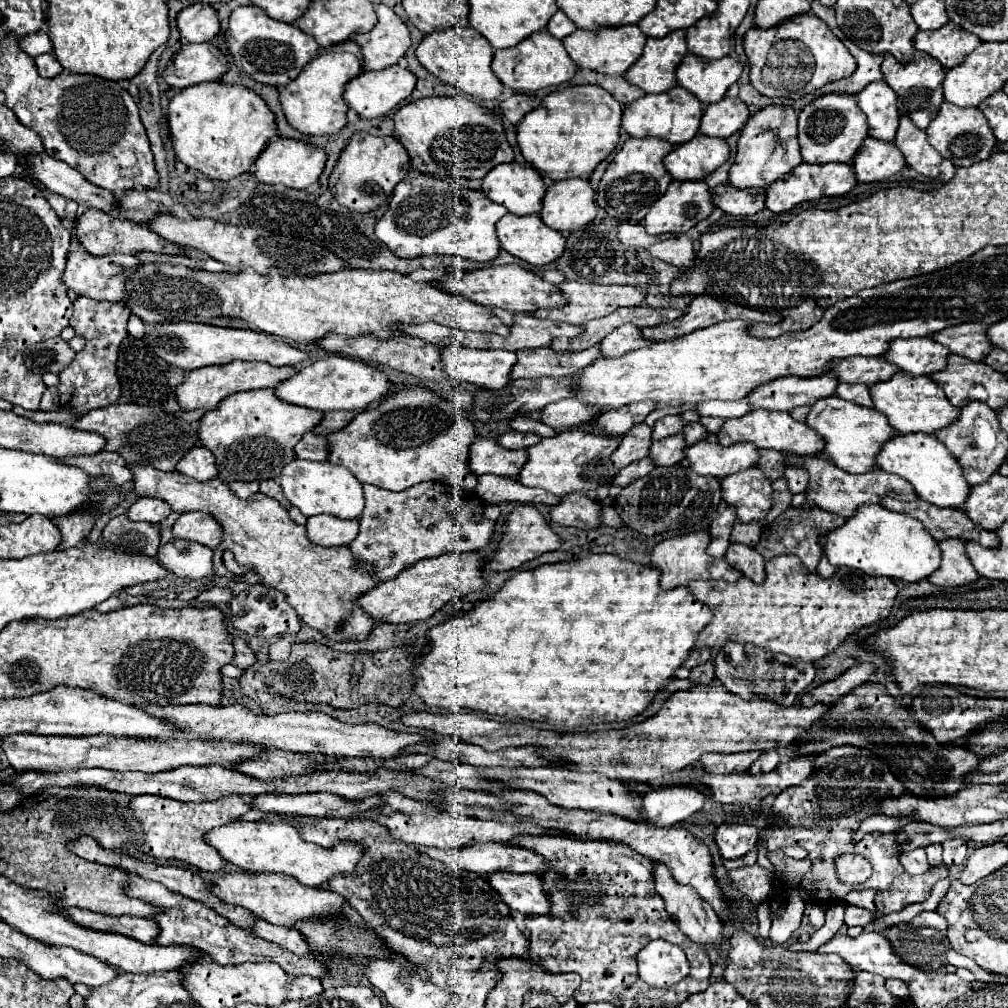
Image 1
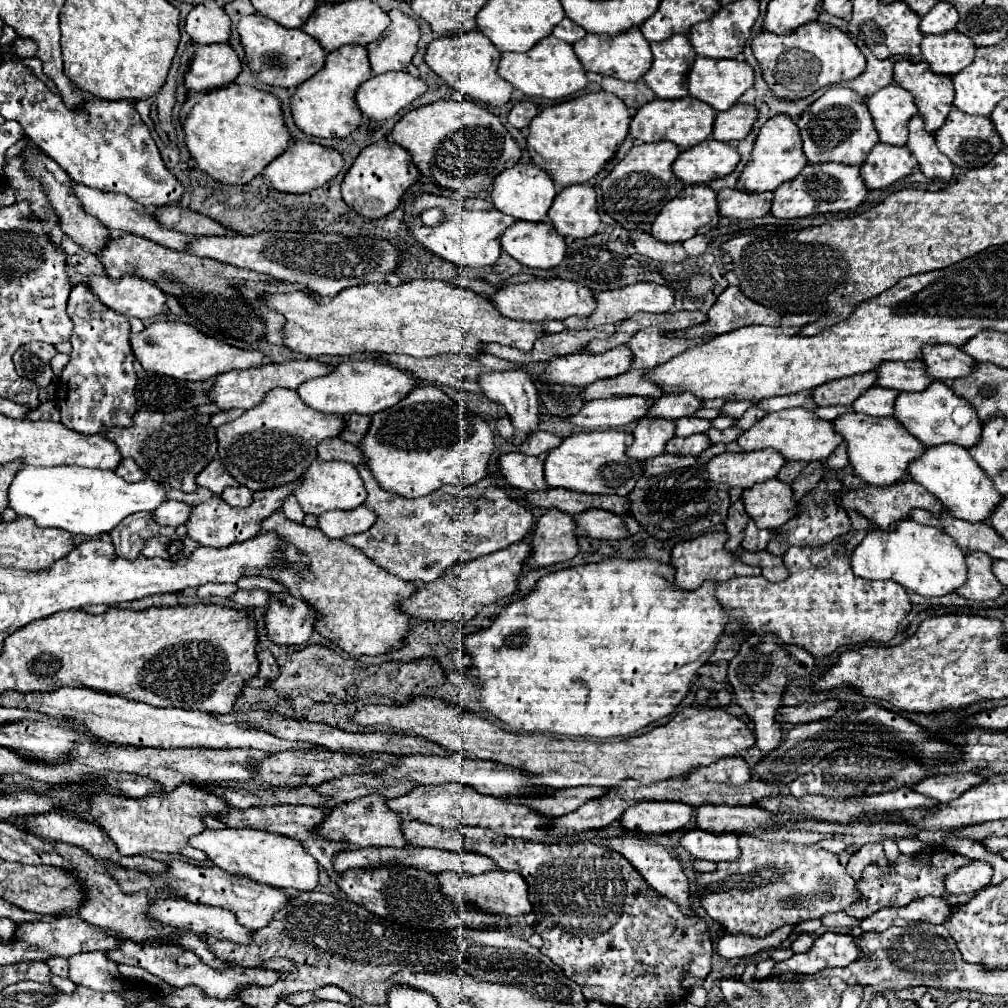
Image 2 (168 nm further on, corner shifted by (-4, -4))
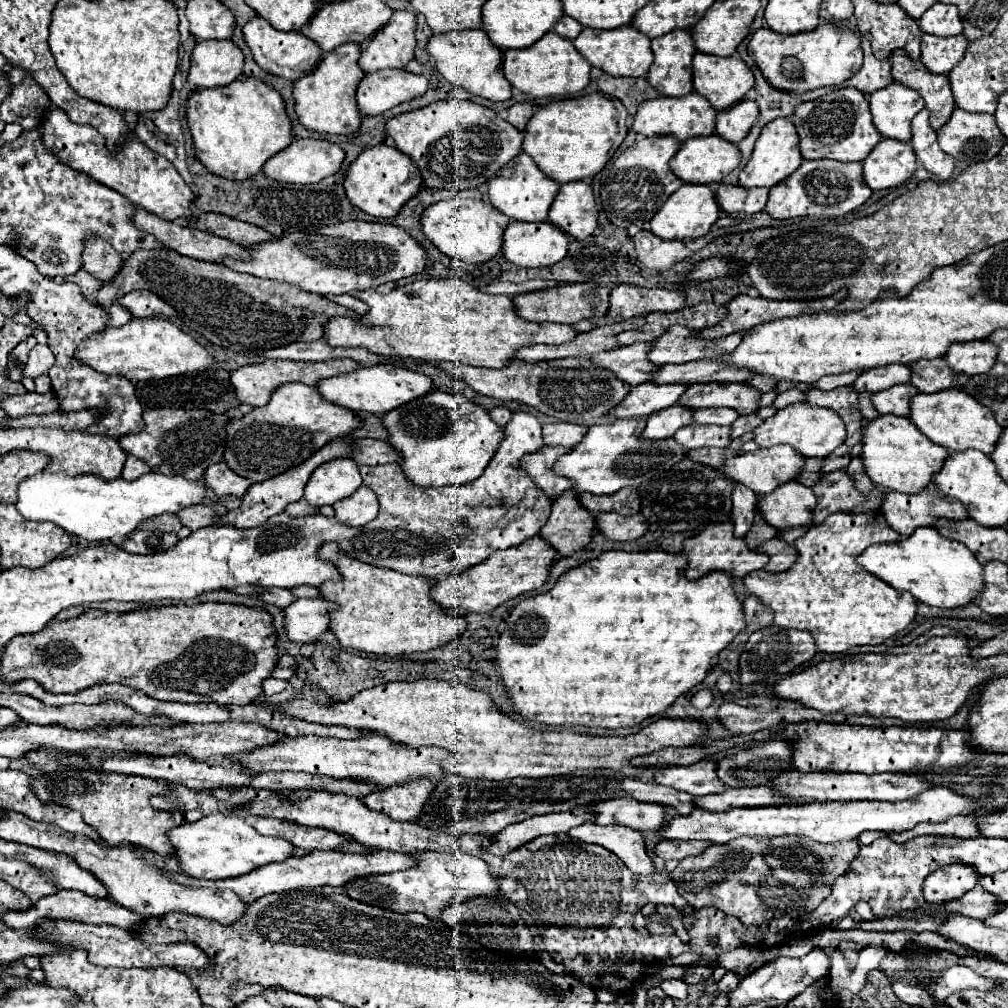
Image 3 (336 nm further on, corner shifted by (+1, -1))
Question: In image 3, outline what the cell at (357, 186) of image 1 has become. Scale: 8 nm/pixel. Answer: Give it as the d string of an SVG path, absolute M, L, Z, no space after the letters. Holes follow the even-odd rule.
M379 143L375 147L361 151L359 157L349 165L343 187L349 201L355 207L359 207L363 213L387 219L387 217L395 217L399 209L419 193L421 183L423 183L421 173L417 165L413 165L411 157L407 157L395 147Z

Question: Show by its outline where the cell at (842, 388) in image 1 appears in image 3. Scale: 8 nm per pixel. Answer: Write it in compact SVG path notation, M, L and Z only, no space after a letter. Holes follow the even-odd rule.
M911 383L905 385L893 385L893 389L885 389L881 393L873 393L871 395L871 403L873 407L885 415L885 413L893 413L893 415L909 415L909 399L913 395L917 395L919 391L913 389Z

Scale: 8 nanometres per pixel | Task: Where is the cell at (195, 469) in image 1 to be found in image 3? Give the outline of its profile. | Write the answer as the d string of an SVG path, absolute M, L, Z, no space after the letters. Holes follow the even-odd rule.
M223 461L211 465L205 475L203 481L207 483L209 489L215 491L215 495L235 495L235 497L243 497L245 491L249 489L251 481L239 477L237 473L233 473Z

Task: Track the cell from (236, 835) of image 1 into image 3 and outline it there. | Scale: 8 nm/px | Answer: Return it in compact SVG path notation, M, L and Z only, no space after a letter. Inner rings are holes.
M211 813L203 815L197 823L183 823L169 831L169 841L173 841L181 871L197 879L229 879L241 877L269 863L281 863L293 857L295 845L281 837L263 837L243 817Z

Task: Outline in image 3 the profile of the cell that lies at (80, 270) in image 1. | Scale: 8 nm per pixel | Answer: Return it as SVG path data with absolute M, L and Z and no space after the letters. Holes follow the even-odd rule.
M149 291L127 293L125 297L121 297L119 305L127 307L127 311L133 317L171 317L175 315L175 311L165 301L161 301L155 293L149 293Z

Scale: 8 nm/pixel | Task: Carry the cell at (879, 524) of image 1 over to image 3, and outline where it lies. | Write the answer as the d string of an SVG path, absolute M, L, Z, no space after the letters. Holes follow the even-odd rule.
M917 527L913 535L895 543L869 545L855 561L877 579L909 591L917 601L935 607L963 607L983 587L983 567L975 555L959 541L939 535L933 527Z

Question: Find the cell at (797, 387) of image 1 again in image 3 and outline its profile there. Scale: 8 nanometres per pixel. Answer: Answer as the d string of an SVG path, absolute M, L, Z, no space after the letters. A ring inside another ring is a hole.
M893 363L893 365L885 365L881 369L869 369L869 371L863 371L855 383L851 385L851 389L855 391L883 391L883 389L889 389L893 385L899 385L899 383L907 383L911 377L911 365L901 365L901 363Z

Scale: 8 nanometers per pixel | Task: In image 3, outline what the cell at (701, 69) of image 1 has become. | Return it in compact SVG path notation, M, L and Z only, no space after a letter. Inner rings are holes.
M699 51L693 57L693 89L717 111L739 103L753 83L753 71L737 57L721 59Z

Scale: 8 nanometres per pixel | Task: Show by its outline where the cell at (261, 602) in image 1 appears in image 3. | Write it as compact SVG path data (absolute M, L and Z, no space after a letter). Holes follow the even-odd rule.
M297 599L283 609L283 629L293 643L311 643L329 627L329 609L333 605L317 599Z

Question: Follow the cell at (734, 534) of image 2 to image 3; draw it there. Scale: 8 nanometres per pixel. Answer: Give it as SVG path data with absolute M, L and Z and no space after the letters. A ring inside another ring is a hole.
M737 485L733 489L733 509L731 509L731 517L733 517L733 525L735 525L735 537L745 537L745 533L749 531L753 517L755 517L755 505L757 505L757 493L753 493L751 489Z

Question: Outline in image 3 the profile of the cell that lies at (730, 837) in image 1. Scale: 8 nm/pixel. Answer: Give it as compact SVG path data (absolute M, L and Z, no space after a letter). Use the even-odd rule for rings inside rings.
M659 841L655 845L655 853L669 861L669 859L685 859L697 853L703 853L711 843L705 841Z

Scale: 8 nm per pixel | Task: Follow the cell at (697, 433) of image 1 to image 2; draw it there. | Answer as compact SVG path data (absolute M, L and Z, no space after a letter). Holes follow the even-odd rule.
M734 426L734 428L728 428L728 430L716 430L716 428L712 428L712 430L706 432L706 434L710 436L712 444L718 444L718 442L728 444L728 442L734 442L742 432L744 432L742 428L736 428L736 426Z

